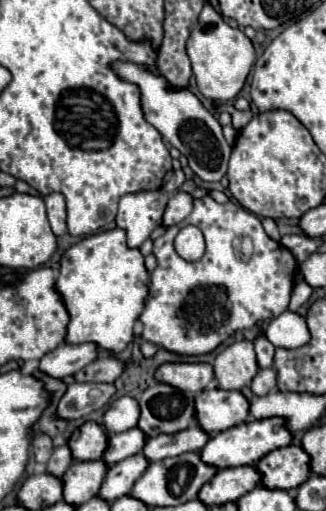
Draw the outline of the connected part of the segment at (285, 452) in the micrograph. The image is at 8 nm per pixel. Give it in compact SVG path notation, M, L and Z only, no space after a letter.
M287 445L265 455L257 469L263 475L261 485L269 489L297 489L303 481L309 479L309 455L301 445Z

